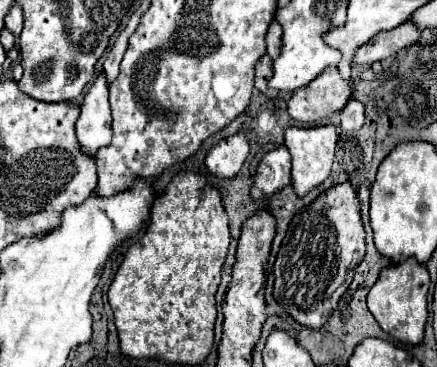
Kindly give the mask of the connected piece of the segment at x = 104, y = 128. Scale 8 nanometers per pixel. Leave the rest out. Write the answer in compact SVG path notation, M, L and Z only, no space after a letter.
M100 70L94 84L84 96L84 102L80 106L80 118L76 122L76 136L86 154L96 154L100 146L106 146L110 142L112 116L108 98L108 80L104 70Z

